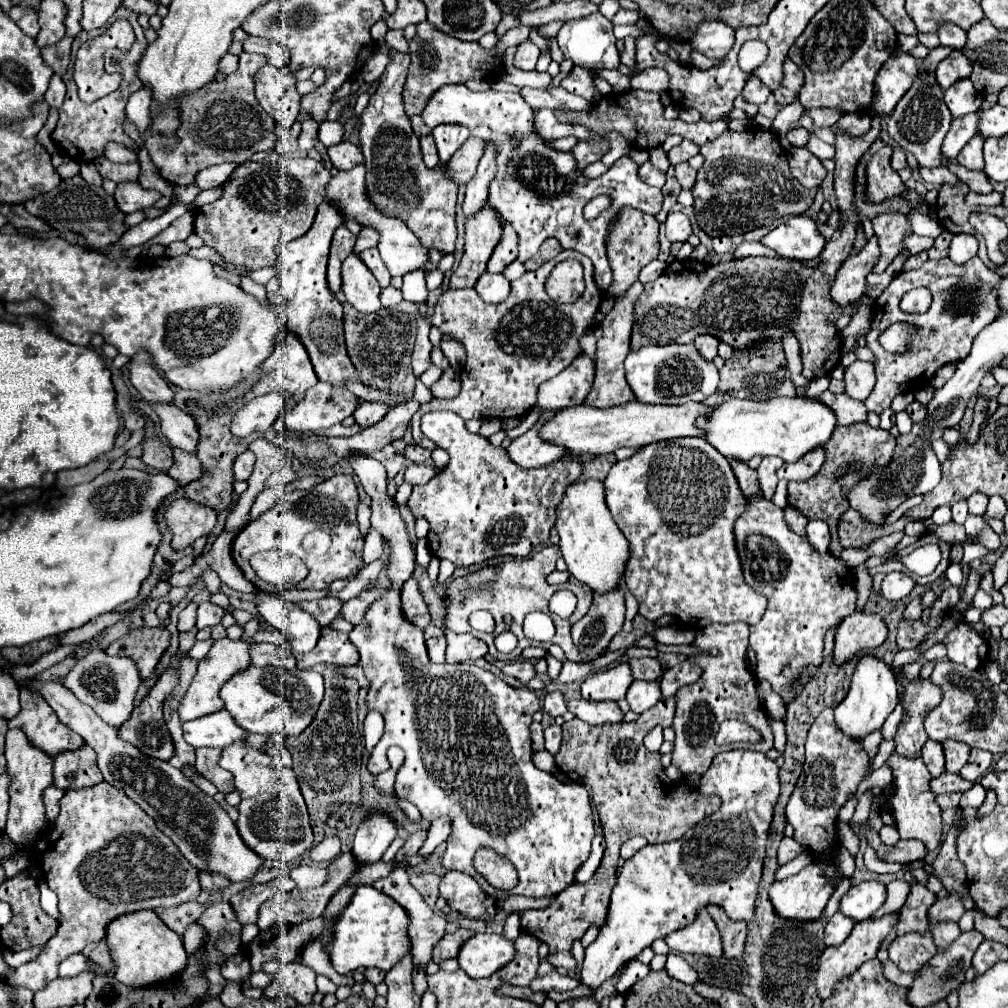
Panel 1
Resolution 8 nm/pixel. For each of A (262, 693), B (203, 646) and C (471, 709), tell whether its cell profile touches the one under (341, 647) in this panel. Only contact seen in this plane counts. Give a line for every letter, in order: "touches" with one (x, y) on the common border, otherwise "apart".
A: touches (303, 669)
B: apart
C: touches (355, 648)

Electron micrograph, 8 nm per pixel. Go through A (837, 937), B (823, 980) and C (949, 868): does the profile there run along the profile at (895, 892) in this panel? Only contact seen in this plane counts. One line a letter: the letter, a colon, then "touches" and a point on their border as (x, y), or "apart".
A: apart
B: touches (884, 915)
C: apart

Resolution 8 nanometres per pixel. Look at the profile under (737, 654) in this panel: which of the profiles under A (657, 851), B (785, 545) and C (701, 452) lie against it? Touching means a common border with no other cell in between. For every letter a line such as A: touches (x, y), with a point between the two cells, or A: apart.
A: touches (713, 759)
B: touches (748, 635)
C: touches (724, 623)

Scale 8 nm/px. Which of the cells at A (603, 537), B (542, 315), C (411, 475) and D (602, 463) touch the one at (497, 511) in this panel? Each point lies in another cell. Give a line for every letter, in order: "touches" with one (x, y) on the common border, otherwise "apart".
A: touches (559, 503)
B: touches (437, 410)
C: touches (425, 483)
D: touches (580, 474)

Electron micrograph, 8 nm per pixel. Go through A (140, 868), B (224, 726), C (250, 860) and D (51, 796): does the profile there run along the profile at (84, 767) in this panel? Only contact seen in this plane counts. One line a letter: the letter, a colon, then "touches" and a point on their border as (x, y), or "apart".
A: touches (84, 787)
B: apart
C: touches (96, 759)
D: touches (58, 787)

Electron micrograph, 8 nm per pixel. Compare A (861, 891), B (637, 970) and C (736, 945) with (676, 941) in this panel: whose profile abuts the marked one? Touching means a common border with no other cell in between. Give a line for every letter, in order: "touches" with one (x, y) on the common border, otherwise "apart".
A: apart
B: apart
C: touches (717, 929)

